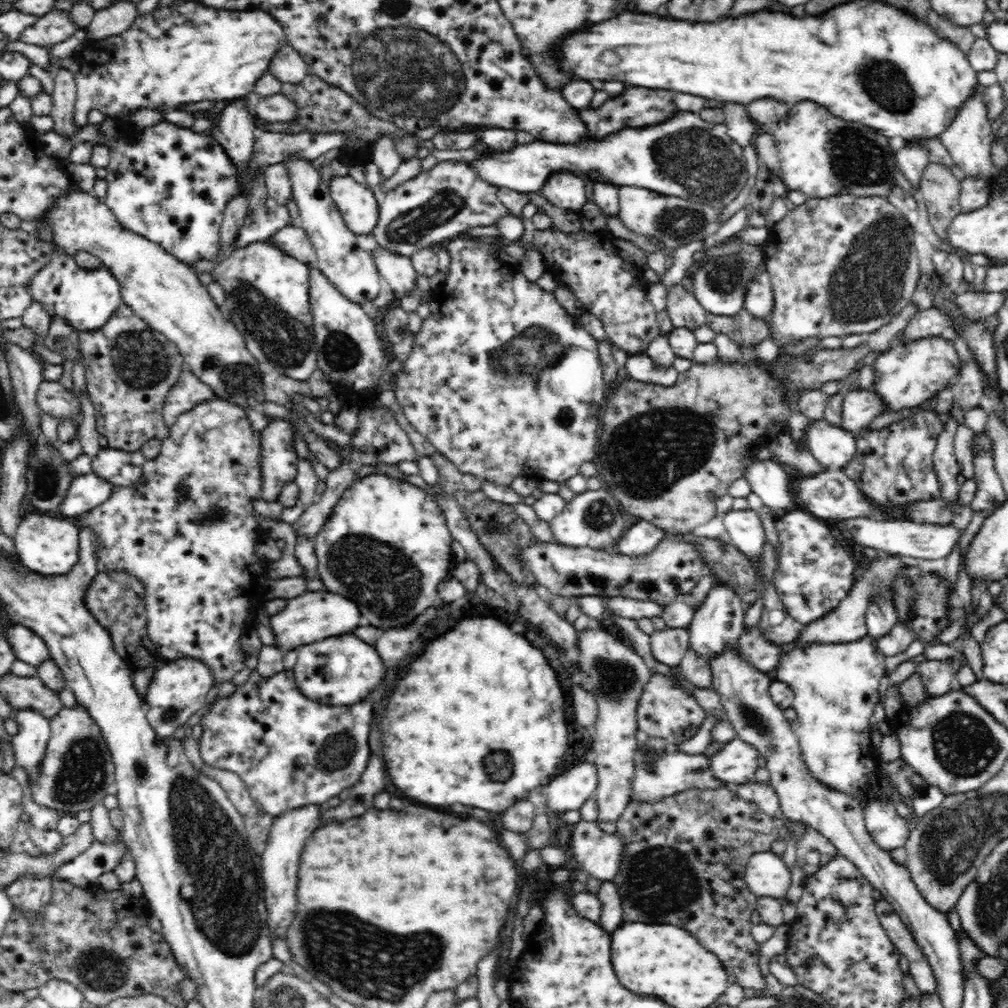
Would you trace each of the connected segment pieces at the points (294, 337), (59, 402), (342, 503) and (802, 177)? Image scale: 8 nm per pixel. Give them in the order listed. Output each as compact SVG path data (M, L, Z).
M270 237L265 239L253 241L252 244L245 245L244 247L237 247L234 252L230 254L226 259L221 258L220 262L212 269L211 276L214 281L222 285L224 292L226 293L226 299L224 303L225 310L232 315L232 320L236 323L236 328L243 333L246 346L248 350L260 361L260 368L264 370L277 371L284 376L289 376L293 380L308 381L312 372L317 369L317 355L318 349L315 346L315 332L313 329L313 316L309 310L308 302L308 270L310 266L306 263L296 260L295 257L288 256L283 251L282 247L278 247Z
M43 380L38 388L37 402L41 413L46 413L59 421L74 421L81 414L81 404L74 392L69 392L59 381Z
M373 473L368 476L358 477L354 480L353 483L341 493L324 527L318 534L315 534L314 541L314 550L318 561L318 576L324 583L324 586L326 586L327 591L334 593L344 592L344 596L352 596L352 600L356 600L356 604L360 604L362 616L364 616L372 626L382 628L383 631L386 628L392 628L392 624L396 624L396 626L410 624L412 620L416 620L416 618L419 618L421 615L425 616L428 608L438 607L441 604L441 600L438 597L438 584L440 584L440 581L444 581L445 576L455 563L453 555L451 554L452 548L450 547L453 538L448 529L444 509L436 503L436 499L434 499L430 493L426 493L426 491L408 481L382 473Z
M811 100L797 101L789 107L785 116L772 132L776 152L780 159L781 179L789 191L802 192L807 198L852 194L858 197L880 197L890 192L896 184L894 172L898 171L892 155L889 138L875 128L834 116L827 108Z

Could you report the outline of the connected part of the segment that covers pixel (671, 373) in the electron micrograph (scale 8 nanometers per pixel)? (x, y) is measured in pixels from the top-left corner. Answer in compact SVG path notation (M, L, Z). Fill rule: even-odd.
M629 354L625 363L626 370L633 380L653 383L659 386L674 386L678 381L679 372L672 366L664 368L654 364L648 354Z

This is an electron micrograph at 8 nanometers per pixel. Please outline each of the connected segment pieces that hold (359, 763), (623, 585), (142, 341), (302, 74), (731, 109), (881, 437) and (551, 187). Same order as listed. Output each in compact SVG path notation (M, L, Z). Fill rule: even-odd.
M286 669L270 678L252 672L250 680L236 688L234 696L220 698L212 710L202 718L204 734L200 743L200 755L206 765L232 771L246 783L250 796L261 809L274 818L283 812L308 805L323 806L331 798L354 786L360 780L370 756L368 735L372 724L372 704L364 697L354 706L324 704L312 697L304 696L297 685L293 670ZM344 714L352 718L344 722Z
M682 534L674 535L660 542L652 552L637 557L626 556L622 553L610 555L604 549L594 550L587 546L576 548L575 546L562 546L558 543L536 541L532 546L522 550L520 559L530 571L534 572L538 588L547 591L553 596L571 597L576 596L602 596L624 597L634 600L653 600L660 606L668 606L680 595L688 594L694 590L696 584L706 573L706 562L701 552L701 547L695 547L682 538Z
M124 303L116 308L112 318L100 330L79 332L77 346L83 356L87 392L96 409L98 433L106 436L108 447L124 452L137 452L154 438L162 441L169 427L163 420L163 407L179 374L185 369L178 347L165 334L156 332Z
M287 45L272 59L269 73L282 83L298 84L311 74L311 70L300 54Z
M722 103L728 136L742 148L751 144L756 136L757 124L748 114L746 106L736 103Z
M917 408L912 416L901 421L895 421L880 431L865 431L863 435L856 439L856 456L848 462L848 466L842 470L856 483L860 492L868 499L885 510L887 520L905 520L904 506L908 502L916 500L932 500L941 498L940 481L934 469L933 455L936 449L938 436L944 431L945 425L938 420L939 414L929 410Z
M558 169L551 173L539 194L562 210L579 213L582 206L590 200L589 186L587 179L576 176L568 169Z

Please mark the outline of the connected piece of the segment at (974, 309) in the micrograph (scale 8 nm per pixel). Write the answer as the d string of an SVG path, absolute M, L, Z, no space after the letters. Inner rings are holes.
M960 291L956 301L964 317L983 316L985 319L990 319L996 316L1001 304L1004 304L1004 297L1003 292Z

